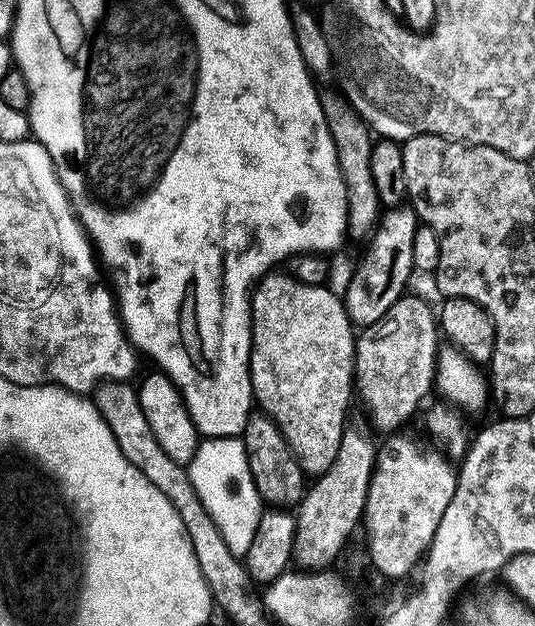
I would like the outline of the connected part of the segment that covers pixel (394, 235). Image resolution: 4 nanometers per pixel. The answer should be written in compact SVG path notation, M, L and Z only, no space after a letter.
M413 219L410 220L398 220L391 228L379 227L365 241L366 253L355 266L354 273L346 284L346 296L344 295L346 317L350 319L351 325L363 329L369 324L375 324L380 318L384 318L384 314L388 314L391 306L407 291L406 283L410 280L410 272L415 271L412 238L416 224Z

